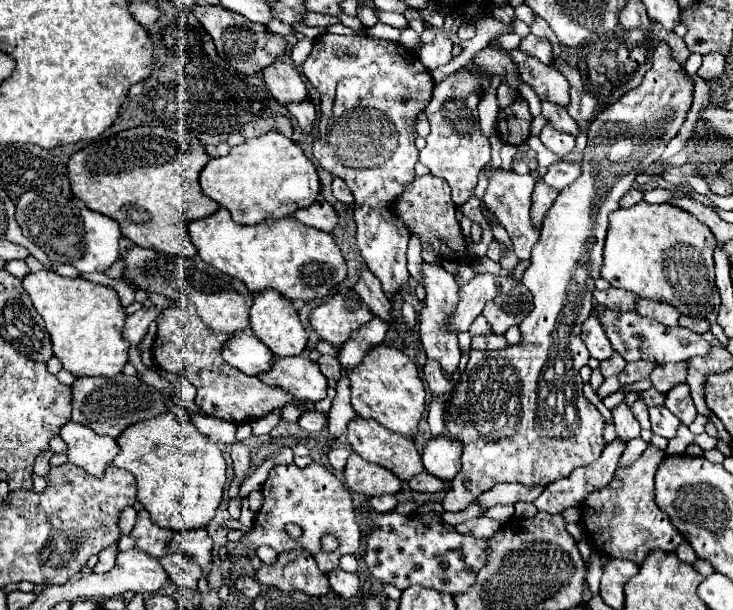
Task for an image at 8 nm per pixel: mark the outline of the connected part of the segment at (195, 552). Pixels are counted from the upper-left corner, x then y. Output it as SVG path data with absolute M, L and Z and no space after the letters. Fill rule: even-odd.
M139 510L131 536L135 538L137 550L149 552L155 558L183 552L201 568L211 562L211 538L205 528L197 532L165 532L165 528L157 528L157 524L149 520L149 512Z

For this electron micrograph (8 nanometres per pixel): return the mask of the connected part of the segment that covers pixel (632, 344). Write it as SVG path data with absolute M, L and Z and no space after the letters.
M597 308L591 310L591 316L595 316L601 326L605 328L605 334L611 342L611 348L615 352L619 352L627 362L635 362L635 360L647 360L653 364L667 364L667 362L685 362L691 360L693 356L707 356L711 344L705 342L699 334L675 326L669 328L665 324L657 324L657 320L639 316L637 312L621 312L621 310L603 310L597 312Z

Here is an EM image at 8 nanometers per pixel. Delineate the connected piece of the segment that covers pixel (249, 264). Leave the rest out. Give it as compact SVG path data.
M219 208L213 216L191 222L189 232L201 260L223 274L243 280L251 292L275 288L289 300L309 302L327 298L347 278L347 264L333 234L305 226L293 216L243 226L233 222L225 208Z

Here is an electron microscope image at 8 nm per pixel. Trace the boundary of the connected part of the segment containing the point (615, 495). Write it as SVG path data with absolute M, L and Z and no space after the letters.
M649 444L647 450L631 466L619 466L613 480L605 488L591 492L583 500L581 520L593 540L593 546L601 554L641 564L653 548L675 552L683 542L681 532L677 532L669 516L665 516L665 512L661 512L653 500L653 478L663 458L665 452Z

